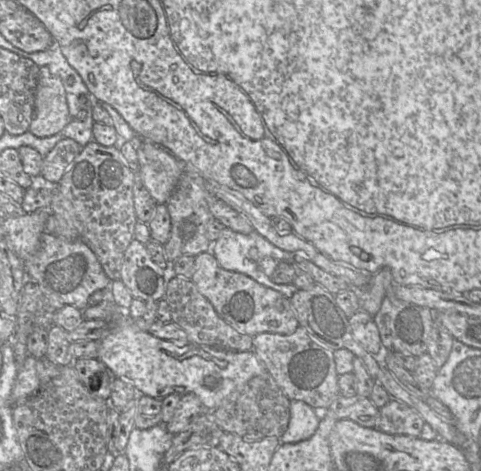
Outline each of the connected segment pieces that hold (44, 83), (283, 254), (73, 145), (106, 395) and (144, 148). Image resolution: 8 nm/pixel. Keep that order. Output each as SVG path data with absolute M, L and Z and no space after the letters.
M40 67L29 132L39 138L50 137L60 133L72 118L61 79L48 67Z
M225 228L219 238L212 243L211 252L222 268L245 274L258 283L280 292L288 299L291 299L298 290L293 283L277 284L271 279L271 275L280 262L295 263L295 254L274 246L256 231L250 234L242 234Z
M64 138L43 157L41 176L51 182L59 183L69 165L81 152L82 146L76 141Z
M80 358L74 360L72 366L90 396L109 401L116 376L103 362L98 358Z
M139 139L136 144L139 174L150 195L157 203L166 204L176 188L185 169L181 162L167 149L153 142Z

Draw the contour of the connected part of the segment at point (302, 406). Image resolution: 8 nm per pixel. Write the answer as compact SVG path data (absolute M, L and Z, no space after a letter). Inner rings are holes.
M291 400L290 421L285 433L279 438L281 443L297 443L314 435L320 423L320 412L308 404Z

